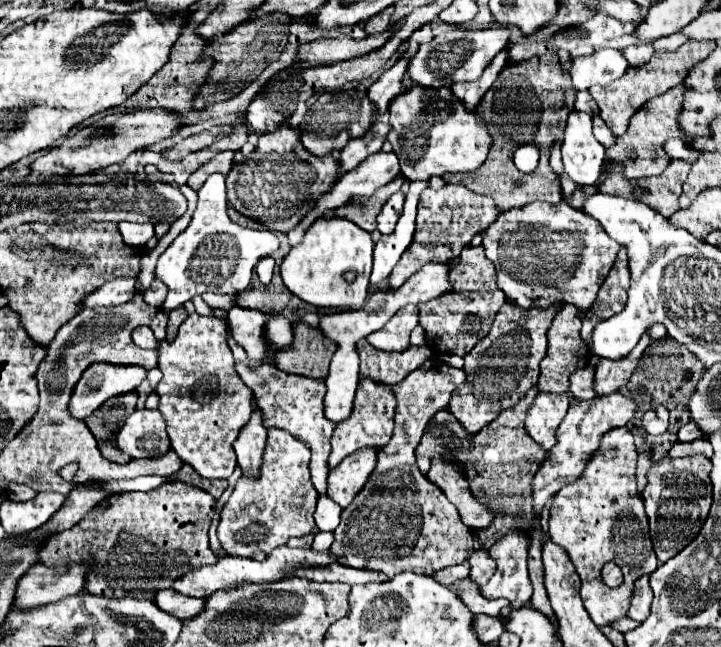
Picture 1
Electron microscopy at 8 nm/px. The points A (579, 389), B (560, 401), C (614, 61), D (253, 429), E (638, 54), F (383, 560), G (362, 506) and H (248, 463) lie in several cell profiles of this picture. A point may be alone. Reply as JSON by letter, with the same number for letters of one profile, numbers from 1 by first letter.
{"A":1,"B":2,"C":3,"D":4,"E":5,"F":6,"G":6,"H":4}

